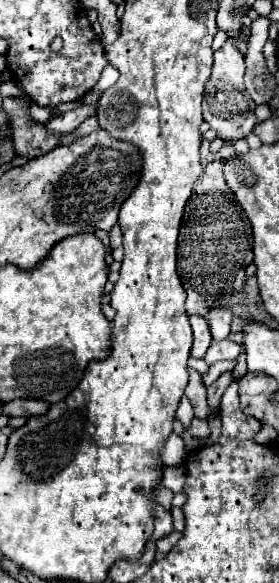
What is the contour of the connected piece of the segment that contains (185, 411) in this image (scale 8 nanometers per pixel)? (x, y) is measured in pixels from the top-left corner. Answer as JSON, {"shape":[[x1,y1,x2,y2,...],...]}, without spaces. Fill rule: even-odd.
{"shape":[[184,396,182,400,180,400,180,406,178,406,178,410,176,410,176,418,182,422,182,426,188,430,188,426,190,426,190,422,192,422,192,418,194,418,194,410,192,410,192,404,190,404,190,400]]}

